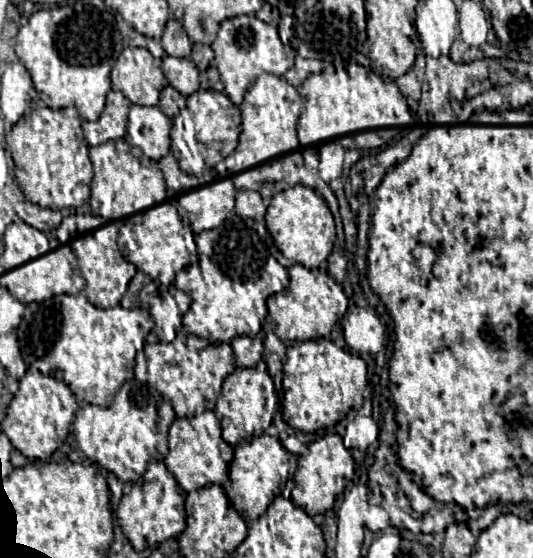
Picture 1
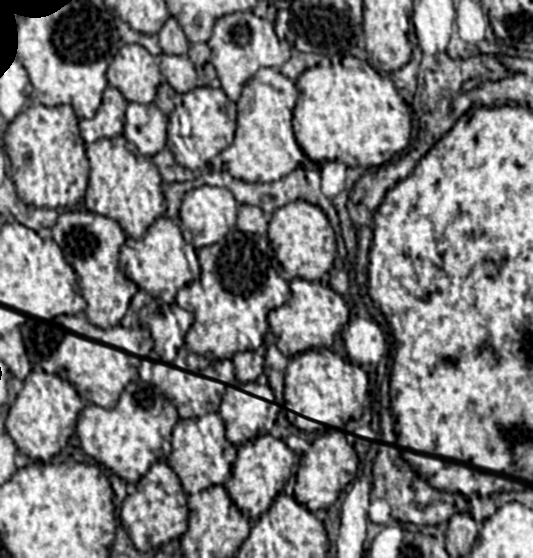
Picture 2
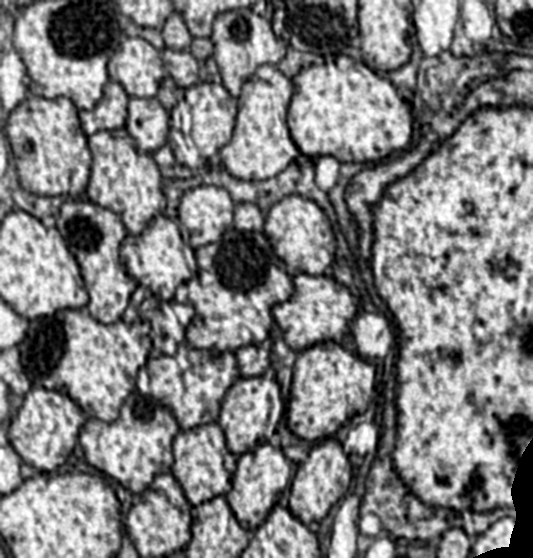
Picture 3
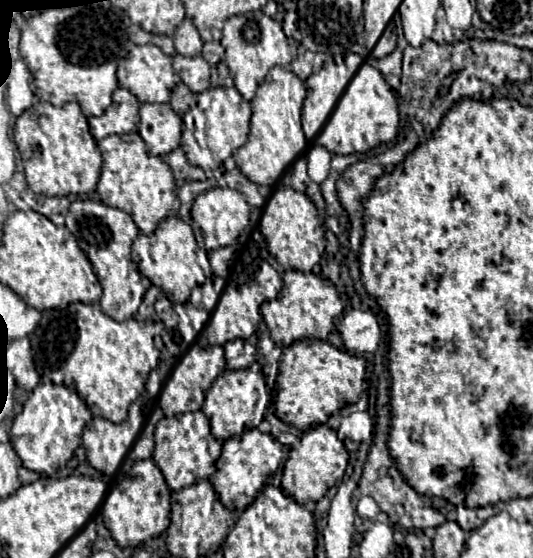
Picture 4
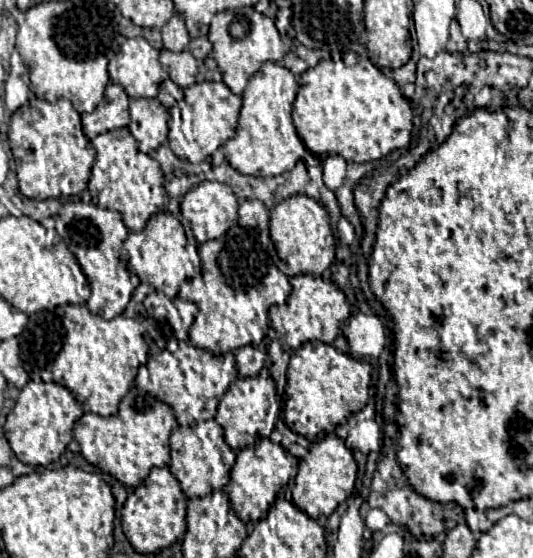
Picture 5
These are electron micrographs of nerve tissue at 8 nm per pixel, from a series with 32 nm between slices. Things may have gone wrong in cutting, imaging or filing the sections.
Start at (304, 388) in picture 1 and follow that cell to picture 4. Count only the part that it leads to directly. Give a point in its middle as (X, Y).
(317, 381)

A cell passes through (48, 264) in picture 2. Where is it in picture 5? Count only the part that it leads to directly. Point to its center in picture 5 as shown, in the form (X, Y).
(33, 269)

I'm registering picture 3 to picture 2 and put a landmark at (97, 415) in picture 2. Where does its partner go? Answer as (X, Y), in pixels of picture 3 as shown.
(99, 428)

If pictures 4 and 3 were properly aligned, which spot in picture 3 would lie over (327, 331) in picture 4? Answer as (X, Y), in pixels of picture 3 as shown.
(341, 333)

